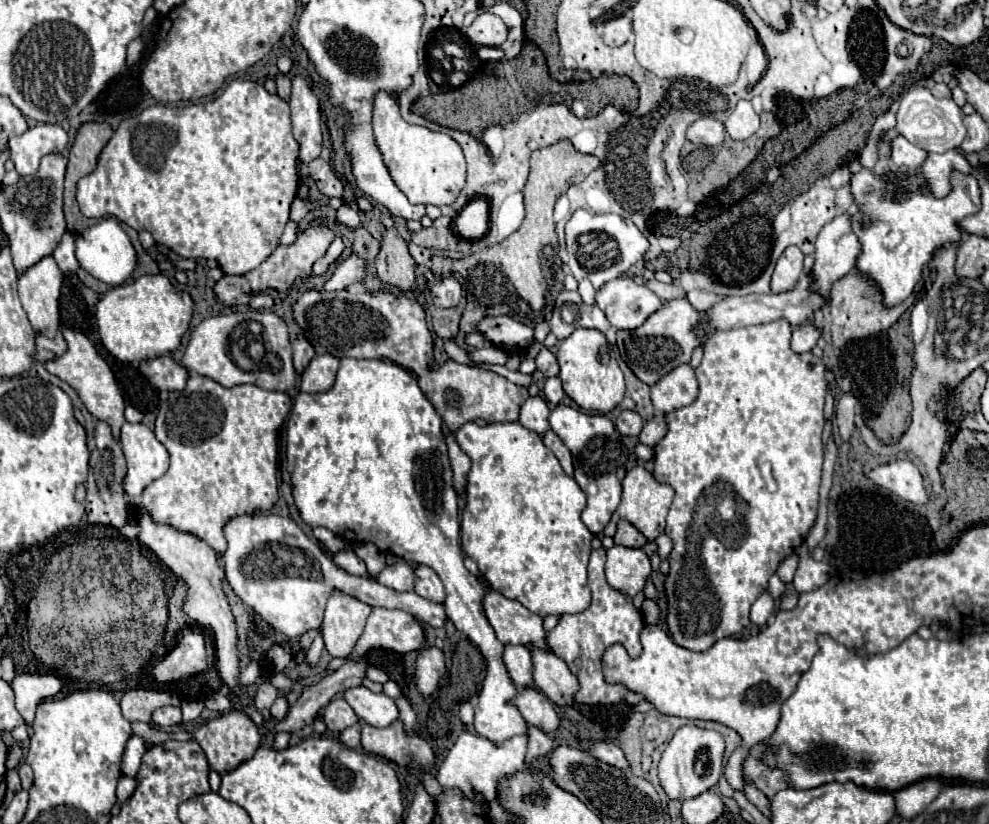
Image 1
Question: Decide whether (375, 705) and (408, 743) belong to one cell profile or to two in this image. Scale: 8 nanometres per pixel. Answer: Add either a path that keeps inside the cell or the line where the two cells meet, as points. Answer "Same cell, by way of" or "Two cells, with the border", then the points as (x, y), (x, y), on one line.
Two cells, with the border (362, 722), (368, 723), (370, 724), (370, 726), (375, 726), (376, 728), (387, 728), (388, 726), (395, 724), (399, 719)

